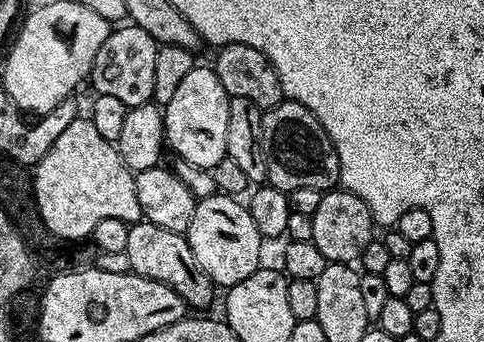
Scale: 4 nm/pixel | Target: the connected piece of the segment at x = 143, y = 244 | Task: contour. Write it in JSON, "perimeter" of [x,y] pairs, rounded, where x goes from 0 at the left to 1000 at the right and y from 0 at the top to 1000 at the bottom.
{"perimeter":[[[295,643],[271,652],[264,678],[256,743],[269,760],[271,798],[343,830],[343,842],[376,865],[382,898],[397,904],[399,895],[405,904],[399,909],[419,909],[413,906],[419,895],[436,889],[438,868],[450,857],[448,839],[434,819],[434,807],[417,795],[417,772],[401,760],[401,737],[380,684],[362,684],[343,667],[326,667],[326,655]]]}

